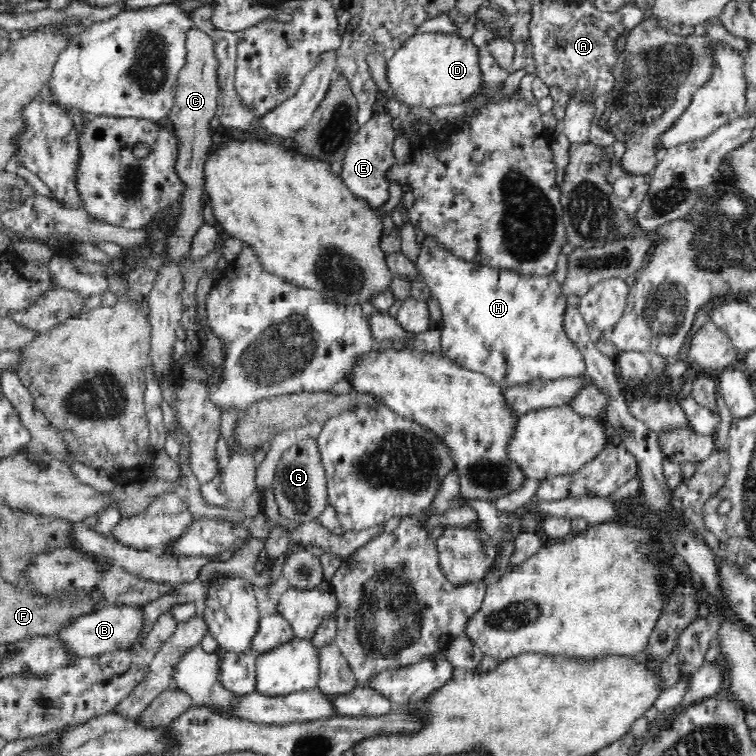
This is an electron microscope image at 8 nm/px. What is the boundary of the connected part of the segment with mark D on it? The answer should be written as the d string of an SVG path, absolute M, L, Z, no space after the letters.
M417 33L405 40L396 53L387 61L386 80L390 87L387 96L392 96L400 104L408 107L422 107L433 109L442 104L462 104L466 98L470 98L478 88L482 73L478 64L479 49L470 38L464 38L456 33Z

